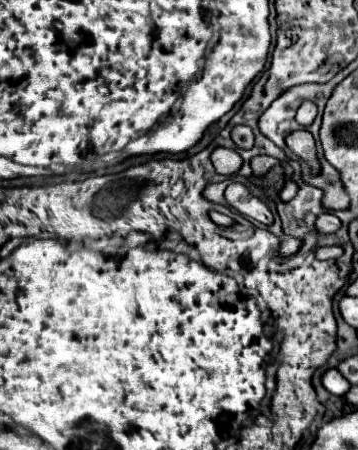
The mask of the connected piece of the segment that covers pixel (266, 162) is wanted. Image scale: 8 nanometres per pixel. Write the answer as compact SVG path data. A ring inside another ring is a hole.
M266 155L256 156L252 159L253 176L262 177L277 164L280 162L276 158Z

